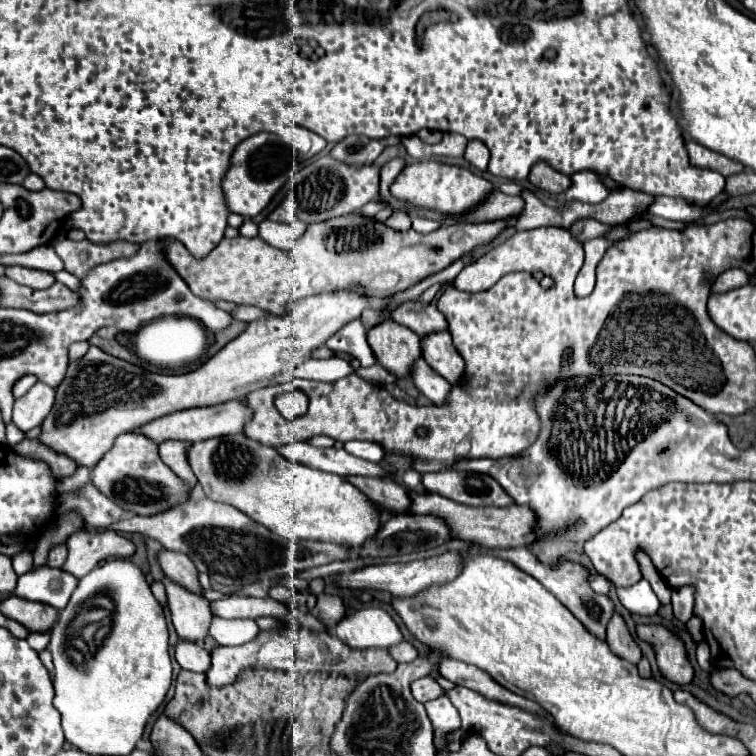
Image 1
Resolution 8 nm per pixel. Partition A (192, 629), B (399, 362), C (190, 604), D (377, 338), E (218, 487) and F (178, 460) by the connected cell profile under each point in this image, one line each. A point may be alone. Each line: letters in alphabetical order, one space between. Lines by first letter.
A C
B D
E
F

